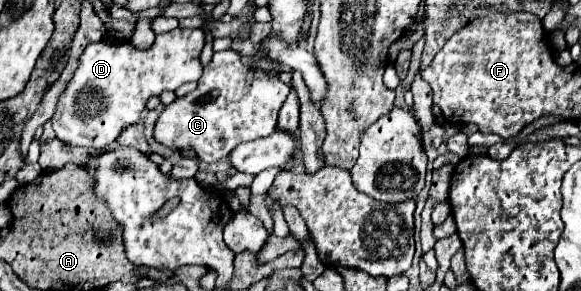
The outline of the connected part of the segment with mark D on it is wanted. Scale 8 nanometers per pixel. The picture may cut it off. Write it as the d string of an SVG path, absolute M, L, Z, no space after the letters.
M173 29L159 33L149 49L137 49L131 41L89 43L79 57L79 67L59 95L53 129L57 139L75 147L107 147L119 133L137 123L147 101L163 91L175 91L187 81L201 77L199 55L205 45L203 29Z

